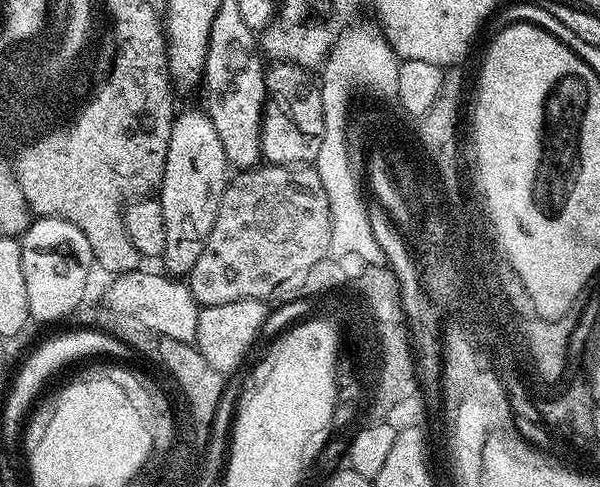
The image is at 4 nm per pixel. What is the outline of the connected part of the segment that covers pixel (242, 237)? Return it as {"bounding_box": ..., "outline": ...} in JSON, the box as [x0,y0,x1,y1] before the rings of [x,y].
{"bounding_box":[188,164,332,307],"outline":[[[259,164],[253,170],[235,173],[222,194],[216,224],[212,224],[204,252],[200,252],[200,260],[196,260],[188,275],[190,291],[199,307],[232,304],[232,300],[249,298],[269,299],[273,290],[302,280],[309,269],[330,254],[332,216],[317,170],[306,164],[266,165]]]}

